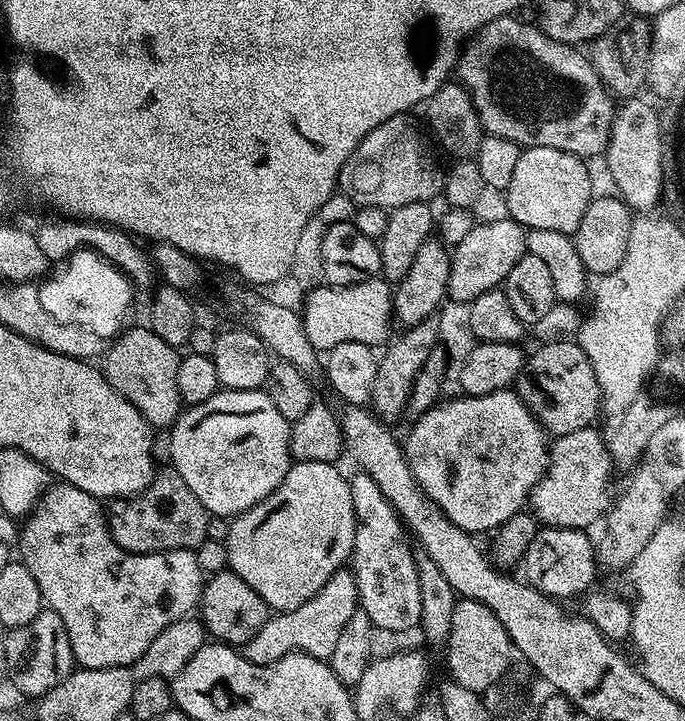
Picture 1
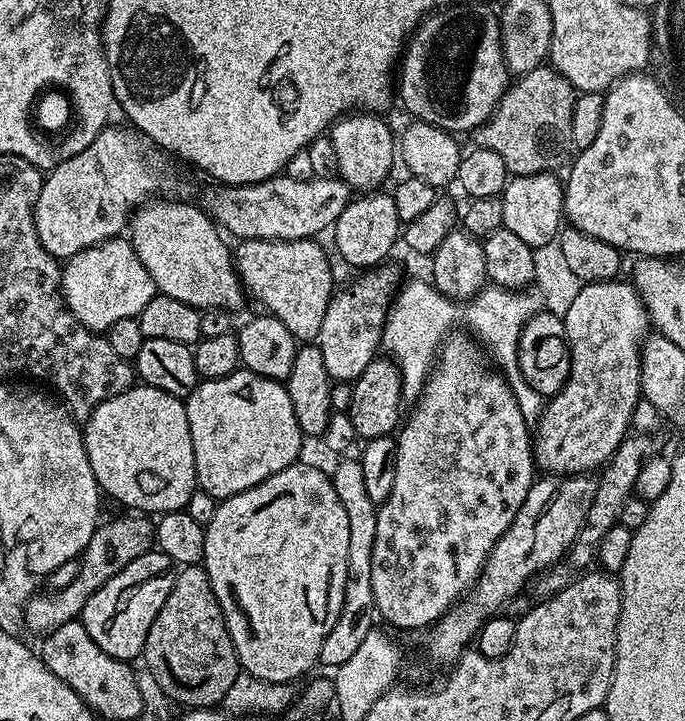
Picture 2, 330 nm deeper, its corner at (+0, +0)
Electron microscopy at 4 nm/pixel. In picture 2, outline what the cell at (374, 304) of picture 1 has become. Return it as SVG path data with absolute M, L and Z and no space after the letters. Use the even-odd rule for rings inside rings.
M315 239L310 240L242 240L235 245L234 263L236 272L240 275L240 283L244 285L249 293L252 292L256 296L260 296L260 300L265 304L267 311L271 315L276 316L282 322L286 322L286 330L290 330L290 334L294 334L297 341L312 342L315 341L318 330L322 330L322 318L326 318L326 306L330 306L334 295L334 287L332 288L332 264L328 261L328 256L324 253L324 248Z

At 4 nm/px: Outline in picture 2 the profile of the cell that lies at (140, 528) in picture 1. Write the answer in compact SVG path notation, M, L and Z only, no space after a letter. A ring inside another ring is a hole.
M144 514L124 515L128 516L120 516L117 520L106 521L105 519L97 527L87 548L79 557L78 578L74 578L74 582L70 582L70 586L44 590L44 593L40 592L32 596L22 609L24 624L30 631L47 634L58 626L77 619L80 611L86 606L86 602L90 602L90 594L94 594L94 590L98 590L103 584L110 582L110 578L114 578L114 574L118 574L123 568L130 566L130 562L134 562L134 558L153 551L156 538L153 521Z

